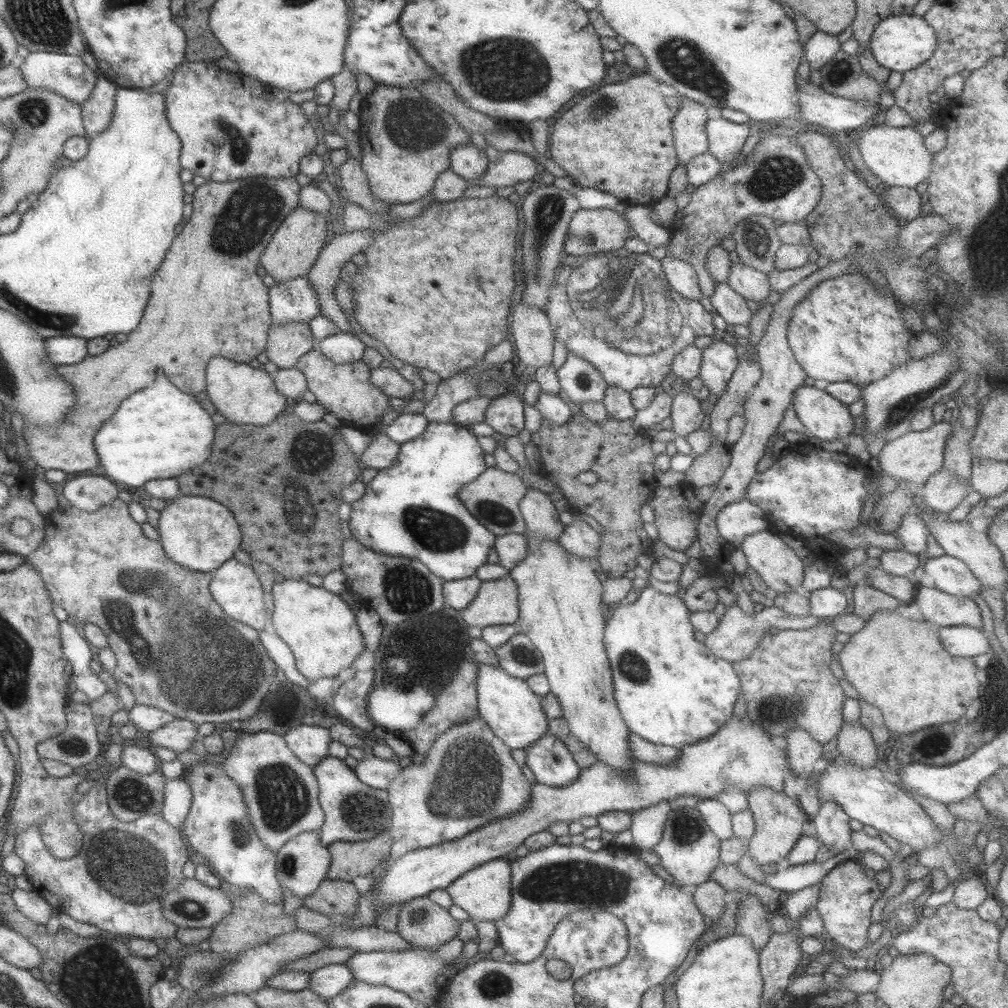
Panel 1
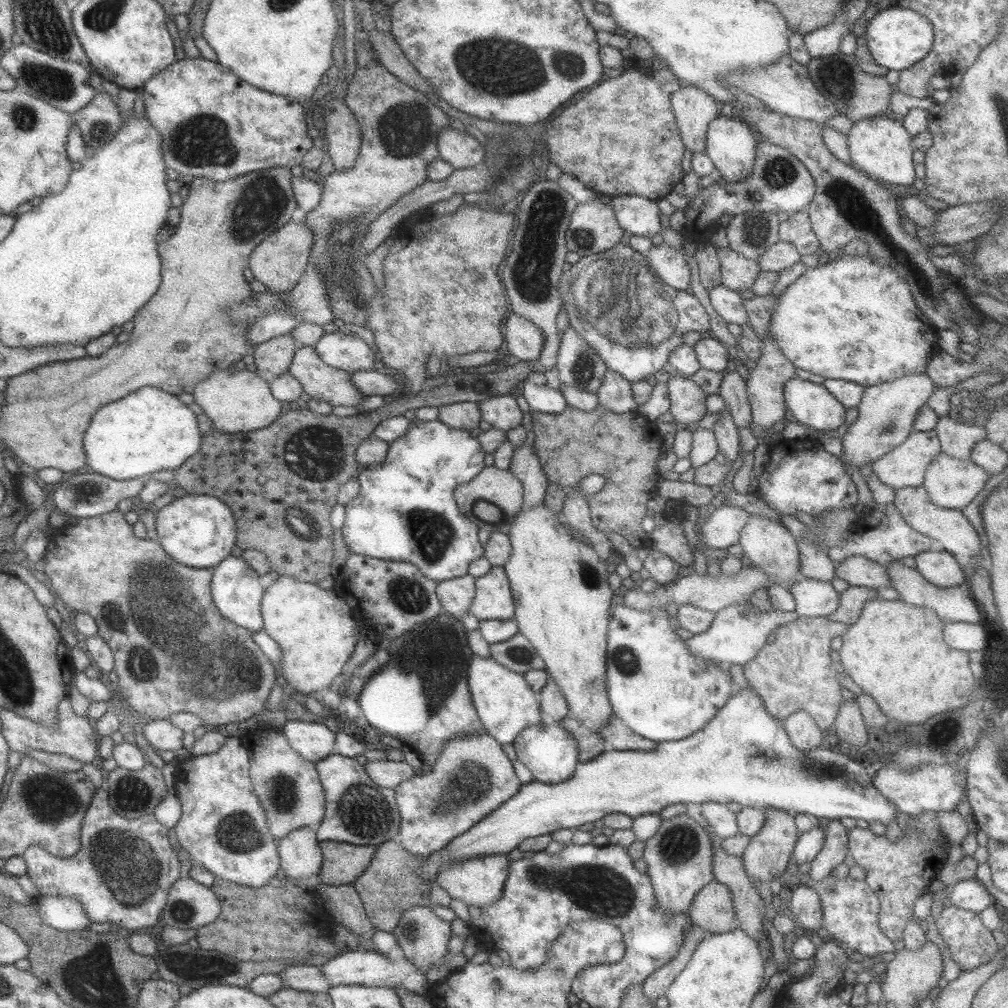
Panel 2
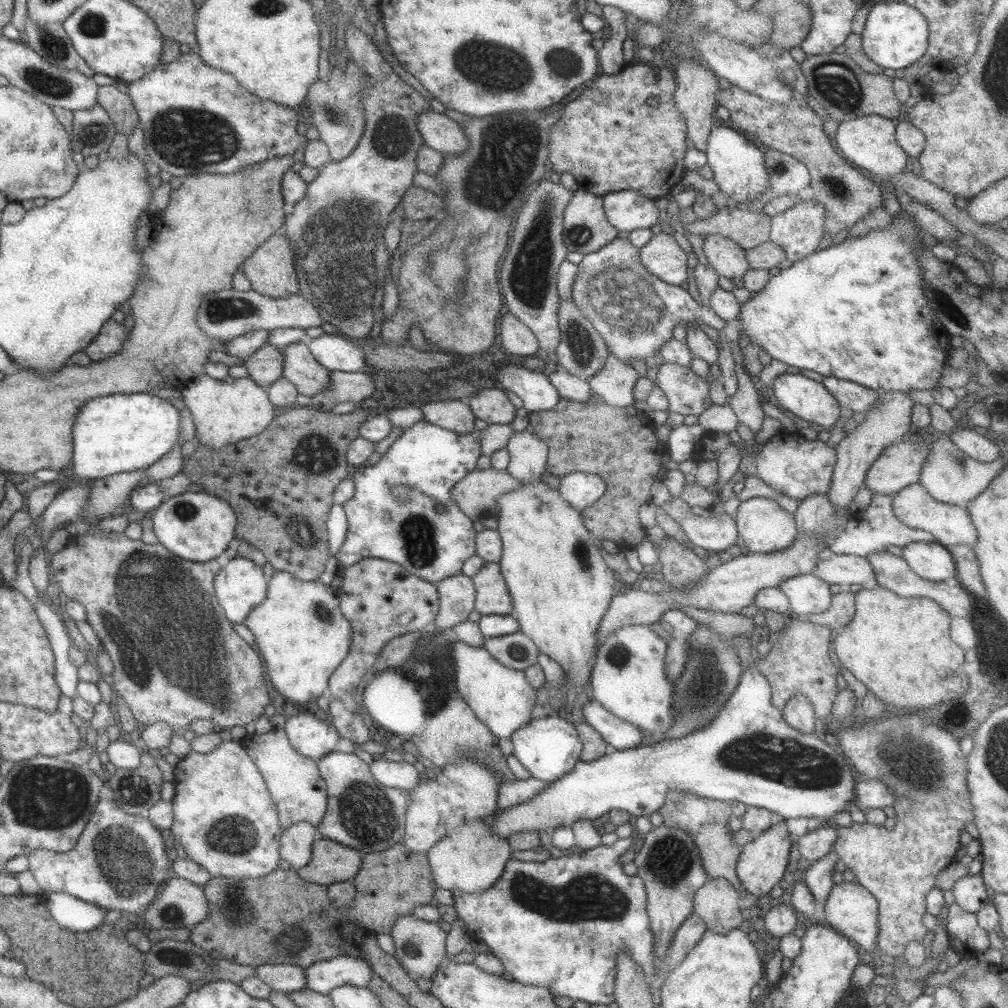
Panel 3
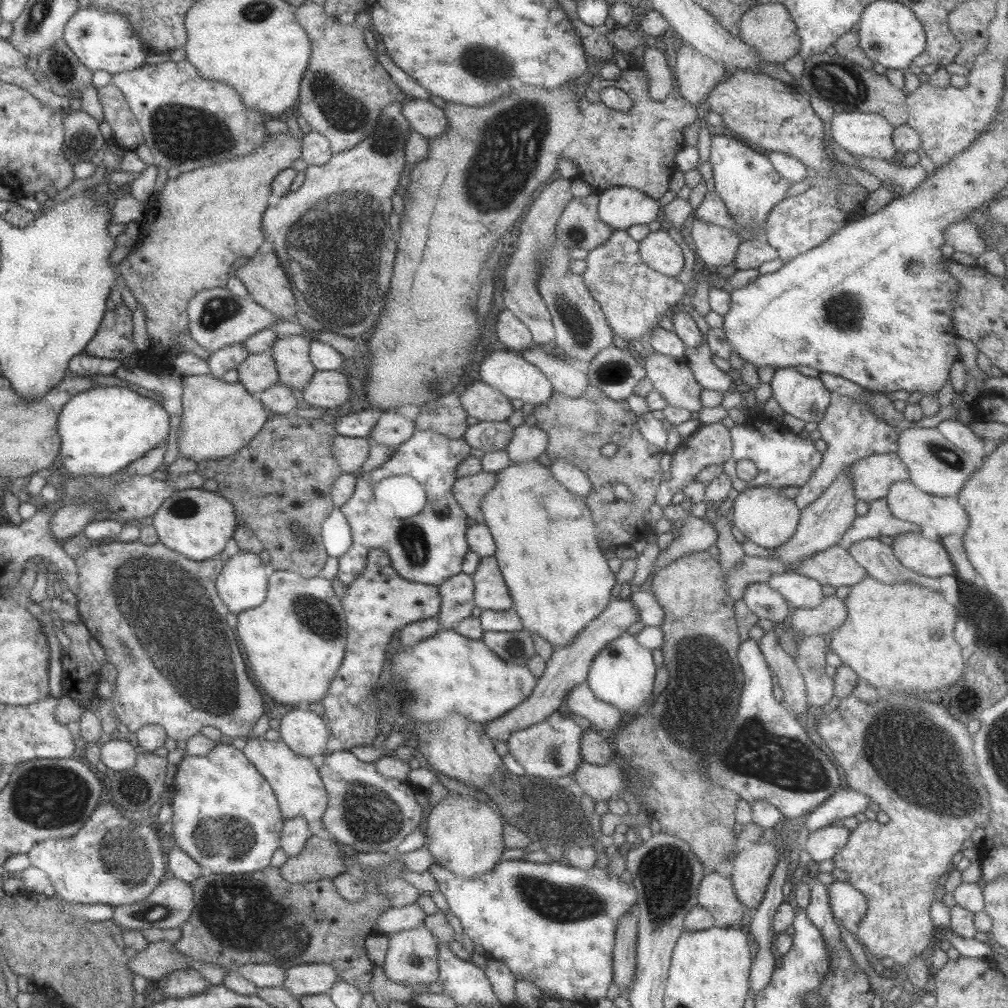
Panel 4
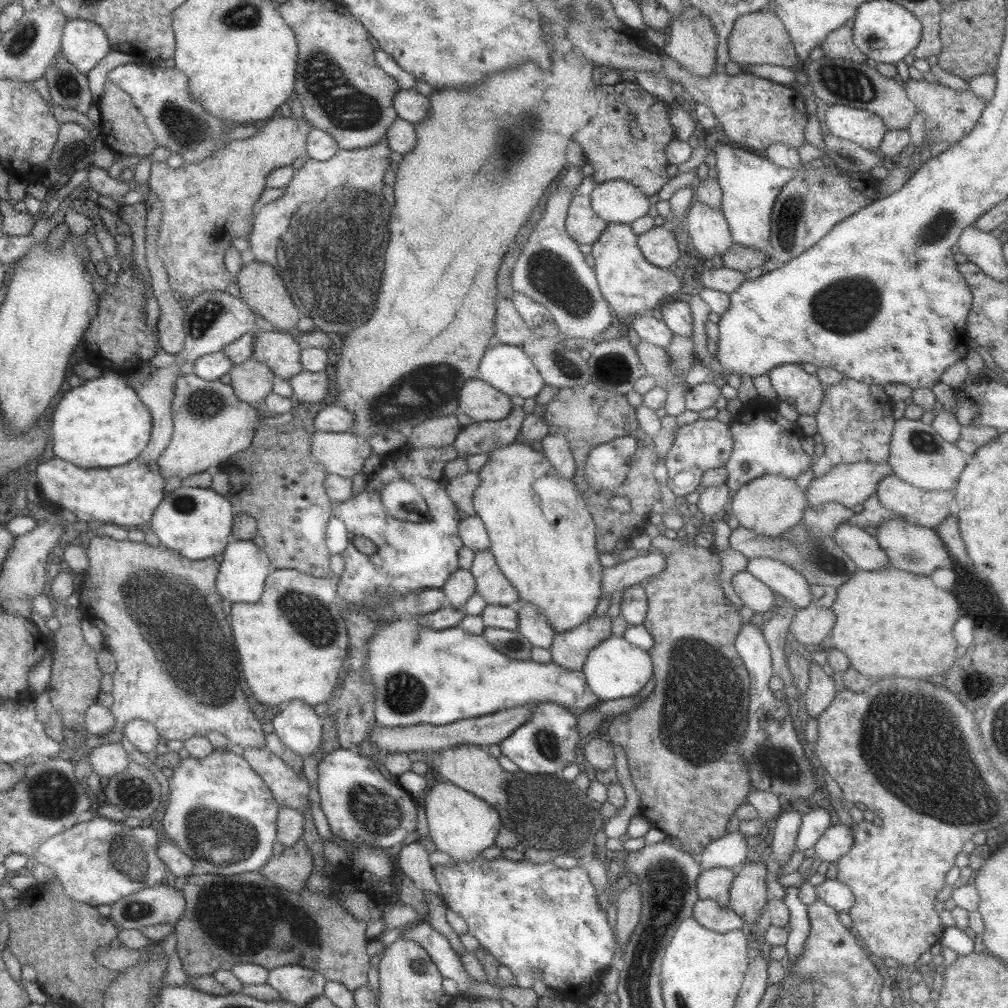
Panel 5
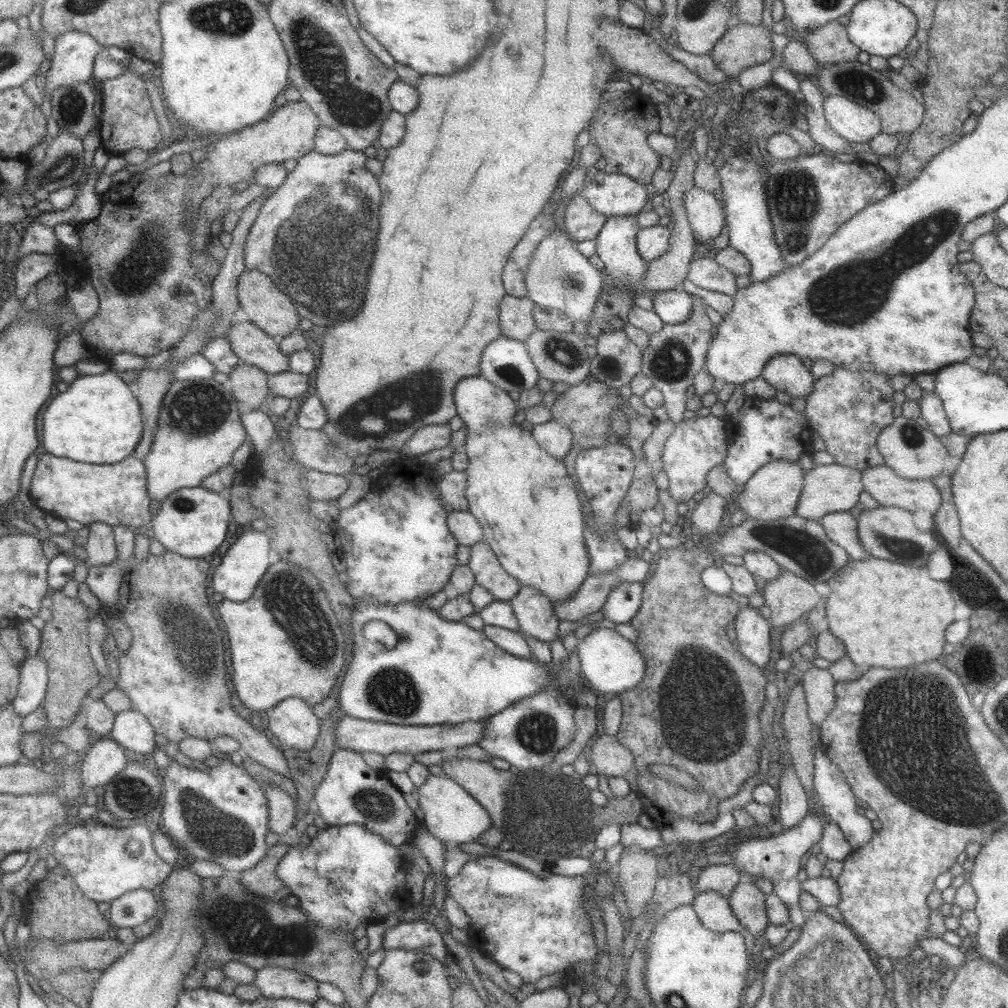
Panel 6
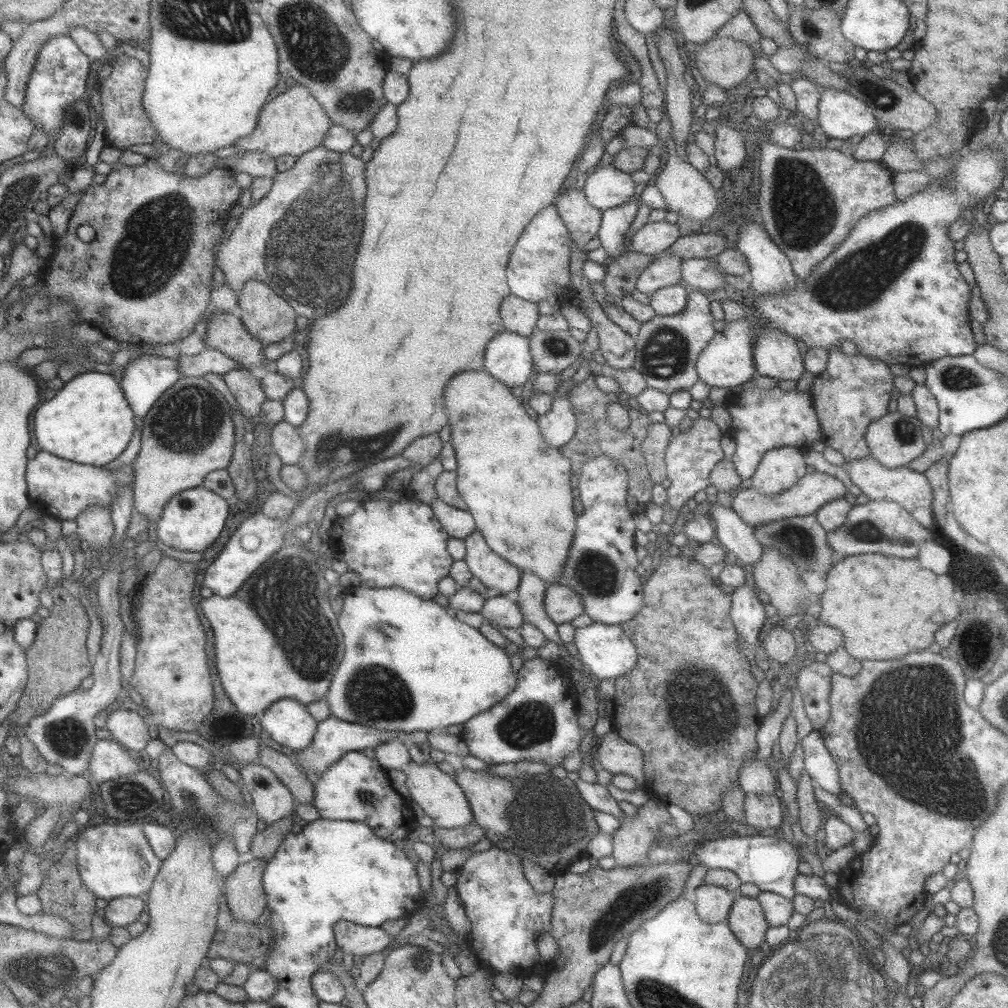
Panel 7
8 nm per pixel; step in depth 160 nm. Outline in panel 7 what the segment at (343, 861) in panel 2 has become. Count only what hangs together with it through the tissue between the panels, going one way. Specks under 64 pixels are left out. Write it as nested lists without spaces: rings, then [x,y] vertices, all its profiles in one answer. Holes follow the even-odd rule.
[[[246,858],[225,878],[225,900],[236,920],[255,922],[267,912],[263,886],[266,865],[266,860]]]

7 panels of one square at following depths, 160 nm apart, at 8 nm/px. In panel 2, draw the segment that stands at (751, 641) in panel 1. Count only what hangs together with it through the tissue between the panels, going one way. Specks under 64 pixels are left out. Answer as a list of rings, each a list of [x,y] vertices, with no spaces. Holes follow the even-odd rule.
[[[735,604],[715,613],[710,628],[700,634],[693,635],[692,638],[686,639],[685,643],[692,656],[706,658],[728,666],[744,665],[749,660],[752,660],[767,643],[766,638],[768,638],[769,634],[798,616],[799,614],[795,610],[782,612],[773,609],[770,612],[761,612],[746,608],[744,604]]]

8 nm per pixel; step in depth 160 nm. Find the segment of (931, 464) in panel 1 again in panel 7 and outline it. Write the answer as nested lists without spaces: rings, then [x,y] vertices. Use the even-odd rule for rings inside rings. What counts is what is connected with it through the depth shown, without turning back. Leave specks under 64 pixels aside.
[[[818,471],[815,473],[808,472],[803,477],[800,477],[794,486],[775,495],[763,495],[752,487],[738,490],[733,494],[731,508],[740,515],[744,522],[754,527],[784,518],[814,515],[824,503],[844,497],[847,491],[844,483],[835,476]]]

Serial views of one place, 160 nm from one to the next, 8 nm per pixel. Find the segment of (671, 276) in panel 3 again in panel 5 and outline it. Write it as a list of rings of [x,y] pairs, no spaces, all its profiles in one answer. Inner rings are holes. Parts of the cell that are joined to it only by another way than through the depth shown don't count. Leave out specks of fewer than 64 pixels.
[[[668,225],[652,227],[637,235],[637,241],[644,259],[659,268],[668,269],[680,258],[677,237]]]

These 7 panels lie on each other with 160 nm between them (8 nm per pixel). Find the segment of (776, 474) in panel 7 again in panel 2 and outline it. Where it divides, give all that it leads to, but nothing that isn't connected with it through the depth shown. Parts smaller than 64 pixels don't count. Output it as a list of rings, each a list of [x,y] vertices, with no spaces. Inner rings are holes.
[[[752,515],[746,526],[741,530],[739,544],[744,553],[758,569],[765,570],[773,580],[773,584],[779,585],[790,582],[790,578],[800,571],[801,560],[796,540],[784,523],[760,515]]]

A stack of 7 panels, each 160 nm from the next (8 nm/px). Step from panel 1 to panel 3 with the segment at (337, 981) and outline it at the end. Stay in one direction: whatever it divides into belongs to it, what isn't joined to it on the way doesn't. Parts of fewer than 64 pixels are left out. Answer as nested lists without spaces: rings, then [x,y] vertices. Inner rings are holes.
[[[262,964],[255,966],[255,977],[259,978],[271,990],[291,993],[305,988],[305,969],[292,964]]]

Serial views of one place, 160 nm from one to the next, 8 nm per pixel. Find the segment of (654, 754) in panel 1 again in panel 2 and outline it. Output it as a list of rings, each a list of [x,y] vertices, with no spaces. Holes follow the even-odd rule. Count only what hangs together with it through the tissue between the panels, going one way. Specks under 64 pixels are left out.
[[[612,715],[610,720],[599,728],[599,734],[603,741],[610,742],[614,749],[618,750],[648,752],[658,746],[658,743],[640,737],[640,734],[636,734],[616,715]]]

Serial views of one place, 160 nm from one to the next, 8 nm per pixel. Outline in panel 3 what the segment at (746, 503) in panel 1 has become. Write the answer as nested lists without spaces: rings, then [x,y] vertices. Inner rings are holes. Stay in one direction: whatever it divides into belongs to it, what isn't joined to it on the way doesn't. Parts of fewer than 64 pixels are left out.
[[[670,497],[662,508],[685,532],[693,546],[712,552],[727,551],[739,538],[736,521],[725,512],[694,515],[681,497]]]

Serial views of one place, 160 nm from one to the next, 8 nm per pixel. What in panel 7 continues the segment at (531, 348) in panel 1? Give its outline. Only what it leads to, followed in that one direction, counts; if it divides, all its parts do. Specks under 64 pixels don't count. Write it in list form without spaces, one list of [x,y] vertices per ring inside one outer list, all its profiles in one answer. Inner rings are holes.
[[[510,294],[500,306],[500,315],[506,331],[529,338],[536,331],[539,307],[536,303]]]

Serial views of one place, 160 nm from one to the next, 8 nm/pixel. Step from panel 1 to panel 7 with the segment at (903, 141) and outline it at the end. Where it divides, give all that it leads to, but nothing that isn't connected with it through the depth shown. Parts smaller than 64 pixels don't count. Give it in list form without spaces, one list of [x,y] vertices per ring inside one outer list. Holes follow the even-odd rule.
[[[834,88],[822,91],[817,120],[819,120],[817,130],[825,132],[830,138],[854,141],[870,134],[870,132],[878,131],[877,118],[866,101],[860,100],[859,97],[850,94],[848,91]]]

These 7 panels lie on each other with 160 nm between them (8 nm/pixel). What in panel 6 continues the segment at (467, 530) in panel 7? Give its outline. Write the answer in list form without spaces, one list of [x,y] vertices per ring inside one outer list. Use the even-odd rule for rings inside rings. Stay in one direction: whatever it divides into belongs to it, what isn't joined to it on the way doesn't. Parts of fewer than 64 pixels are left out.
[[[469,510],[450,511],[447,514],[446,522],[452,537],[460,545],[471,547],[472,545],[476,545],[477,542],[485,541],[482,525]]]

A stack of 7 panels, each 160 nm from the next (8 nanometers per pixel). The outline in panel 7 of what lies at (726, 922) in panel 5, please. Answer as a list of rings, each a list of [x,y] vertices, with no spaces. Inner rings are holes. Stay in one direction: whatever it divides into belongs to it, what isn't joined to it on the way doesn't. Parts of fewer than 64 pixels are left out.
[[[703,883],[694,890],[693,900],[699,917],[707,923],[714,924],[728,920],[737,896],[737,892]]]

